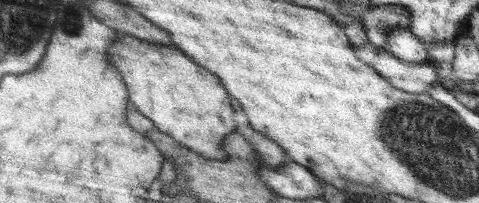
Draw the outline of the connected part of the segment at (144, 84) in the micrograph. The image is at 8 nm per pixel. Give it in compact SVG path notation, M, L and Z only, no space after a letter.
M126 34L117 38L109 46L108 54L111 67L119 71L119 75L123 75L127 90L130 90L131 104L143 116L153 121L155 129L205 158L226 158L226 152L222 149L223 140L234 132L237 123L233 118L235 114L233 114L229 94L215 74L195 64L175 46L161 46L161 43L149 43Z

